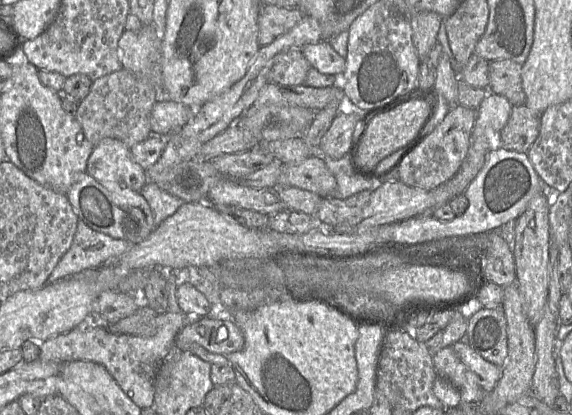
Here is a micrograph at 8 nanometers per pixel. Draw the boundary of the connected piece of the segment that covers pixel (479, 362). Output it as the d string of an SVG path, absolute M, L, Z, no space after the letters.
M461 341L451 346L461 361L476 375L486 392L492 392L502 377L502 368L485 360L469 343Z

